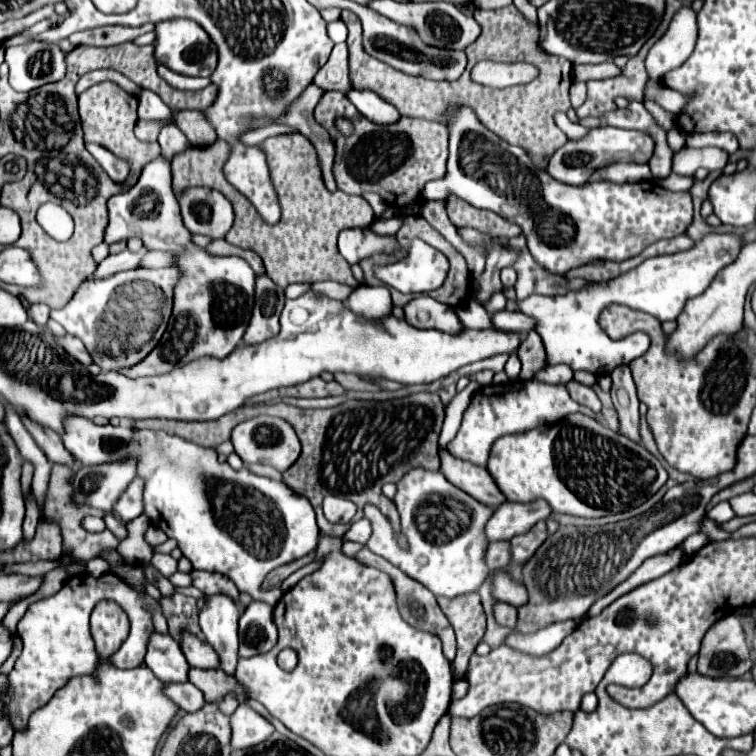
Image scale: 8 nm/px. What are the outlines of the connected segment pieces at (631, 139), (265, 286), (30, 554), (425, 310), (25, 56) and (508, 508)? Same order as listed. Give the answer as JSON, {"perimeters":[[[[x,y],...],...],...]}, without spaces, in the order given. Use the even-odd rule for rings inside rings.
{"perimeters":[[[[604,125],[592,129],[584,139],[568,141],[564,147],[560,147],[548,163],[548,173],[562,183],[584,185],[590,179],[590,175],[600,167],[614,163],[648,163],[652,153],[654,153],[654,139],[650,137],[650,133]]],[[[258,277],[254,311],[244,335],[244,343],[258,345],[270,337],[276,337],[280,331],[278,317],[282,307],[284,307],[284,289],[278,287],[270,277]]],[[[42,519],[36,529],[36,537],[30,543],[20,543],[8,555],[2,555],[6,563],[20,561],[40,561],[40,559],[60,559],[62,537],[58,525]]],[[[420,295],[412,299],[404,307],[404,313],[406,313],[406,321],[418,329],[438,329],[438,331],[446,331],[448,335],[458,335],[458,331],[464,329],[454,309],[432,299],[430,295]]],[[[28,43],[6,49],[10,85],[16,91],[32,91],[46,83],[64,79],[66,63],[58,45]]],[[[506,501],[500,505],[494,515],[486,523],[486,539],[492,541],[508,541],[516,535],[530,531],[534,523],[546,519],[550,515],[550,507],[544,501],[536,503],[510,503]]]]}

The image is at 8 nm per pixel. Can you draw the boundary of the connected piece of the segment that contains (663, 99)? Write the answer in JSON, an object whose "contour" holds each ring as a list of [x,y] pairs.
{"contour":[[[652,79],[648,81],[648,87],[646,87],[646,99],[654,99],[658,101],[666,111],[678,115],[686,105],[688,105],[688,95],[682,95],[674,89],[668,89],[668,87],[658,87]]]}

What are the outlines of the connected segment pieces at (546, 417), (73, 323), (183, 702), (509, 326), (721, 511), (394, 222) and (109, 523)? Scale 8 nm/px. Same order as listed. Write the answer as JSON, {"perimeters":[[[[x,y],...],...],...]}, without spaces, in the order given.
{"perimeters":[[[[536,377],[528,381],[522,381],[522,379],[508,381],[502,385],[490,383],[490,385],[480,387],[474,393],[468,409],[464,411],[460,431],[454,437],[454,441],[448,445],[448,451],[458,459],[476,463],[480,467],[488,467],[488,455],[496,439],[504,435],[512,435],[512,433],[530,431],[540,425],[552,425],[570,413],[584,413],[596,421],[604,421],[602,413],[594,413],[594,411],[588,411],[588,407],[578,405],[570,397],[566,385],[550,385],[550,383],[538,381]]],[[[138,267],[104,279],[86,279],[80,283],[70,303],[60,311],[52,311],[50,317],[58,321],[68,335],[82,339],[102,371],[118,371],[142,361],[158,345],[172,315],[178,277],[178,267]]],[[[166,683],[166,695],[186,713],[200,711],[200,707],[206,703],[204,693],[192,683]]],[[[500,311],[492,315],[492,323],[502,329],[502,331],[514,331],[514,333],[528,333],[534,331],[536,321],[524,313],[510,313],[510,311]]],[[[726,501],[714,505],[714,507],[708,511],[708,519],[716,521],[716,523],[726,523],[726,521],[730,521],[730,519],[734,519],[734,517],[736,517],[736,513],[732,511],[730,503],[726,503]]],[[[392,217],[392,219],[376,219],[370,229],[376,235],[394,235],[402,225],[402,217]]],[[[110,513],[104,517],[104,521],[106,521],[106,527],[108,527],[108,529],[114,533],[114,537],[118,537],[120,541],[128,537],[128,529],[126,529],[126,523],[118,521],[118,519],[116,519],[114,515],[110,515]]]]}

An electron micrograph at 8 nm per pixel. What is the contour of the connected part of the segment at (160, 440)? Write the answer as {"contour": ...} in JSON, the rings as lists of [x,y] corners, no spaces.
{"contour":[[[70,417],[66,421],[66,431],[62,435],[66,449],[82,465],[100,465],[100,463],[118,463],[136,459],[136,475],[144,479],[144,515],[158,525],[168,537],[178,541],[184,557],[190,559],[192,567],[198,571],[218,571],[228,575],[240,591],[252,595],[254,601],[266,601],[276,605],[282,593],[262,591],[264,577],[280,565],[286,565],[294,559],[300,559],[318,547],[320,531],[316,525],[316,515],[308,499],[296,495],[282,481],[260,477],[248,469],[234,471],[228,463],[220,463],[214,449],[200,447],[166,431],[150,429],[130,429],[130,427],[104,427],[94,425],[82,417]]]}

